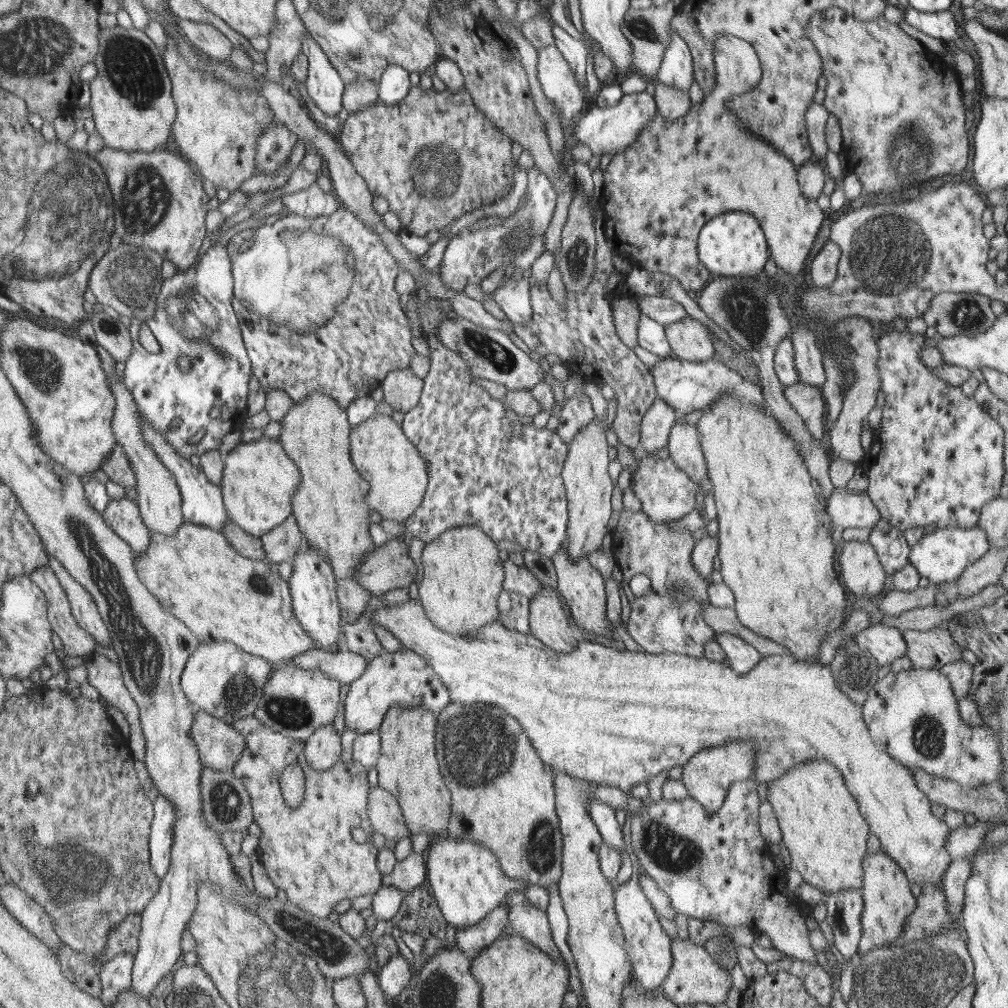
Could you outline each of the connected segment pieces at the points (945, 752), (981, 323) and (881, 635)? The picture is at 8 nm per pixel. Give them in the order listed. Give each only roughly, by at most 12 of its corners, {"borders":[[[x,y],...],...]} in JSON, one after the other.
{"borders":[[[939,669],[890,671],[862,705],[902,766],[1001,782],[1000,738],[972,728]],[[942,292],[921,317],[937,337],[985,333],[990,297]],[[872,625],[853,641],[882,667],[907,654],[903,633]]]}

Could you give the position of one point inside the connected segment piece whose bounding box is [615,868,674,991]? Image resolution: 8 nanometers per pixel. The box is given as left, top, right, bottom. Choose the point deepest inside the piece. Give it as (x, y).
(649, 946)

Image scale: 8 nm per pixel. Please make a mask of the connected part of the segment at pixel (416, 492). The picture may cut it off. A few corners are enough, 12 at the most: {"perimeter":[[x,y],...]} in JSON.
{"perimeter":[[394,419],[354,426],[369,507],[405,522],[423,504],[427,462]]}

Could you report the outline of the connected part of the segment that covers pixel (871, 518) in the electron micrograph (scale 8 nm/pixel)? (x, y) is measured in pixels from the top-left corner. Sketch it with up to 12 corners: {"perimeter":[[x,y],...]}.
{"perimeter":[[835,488],[825,506],[835,527],[871,528],[881,519],[865,493]]}

